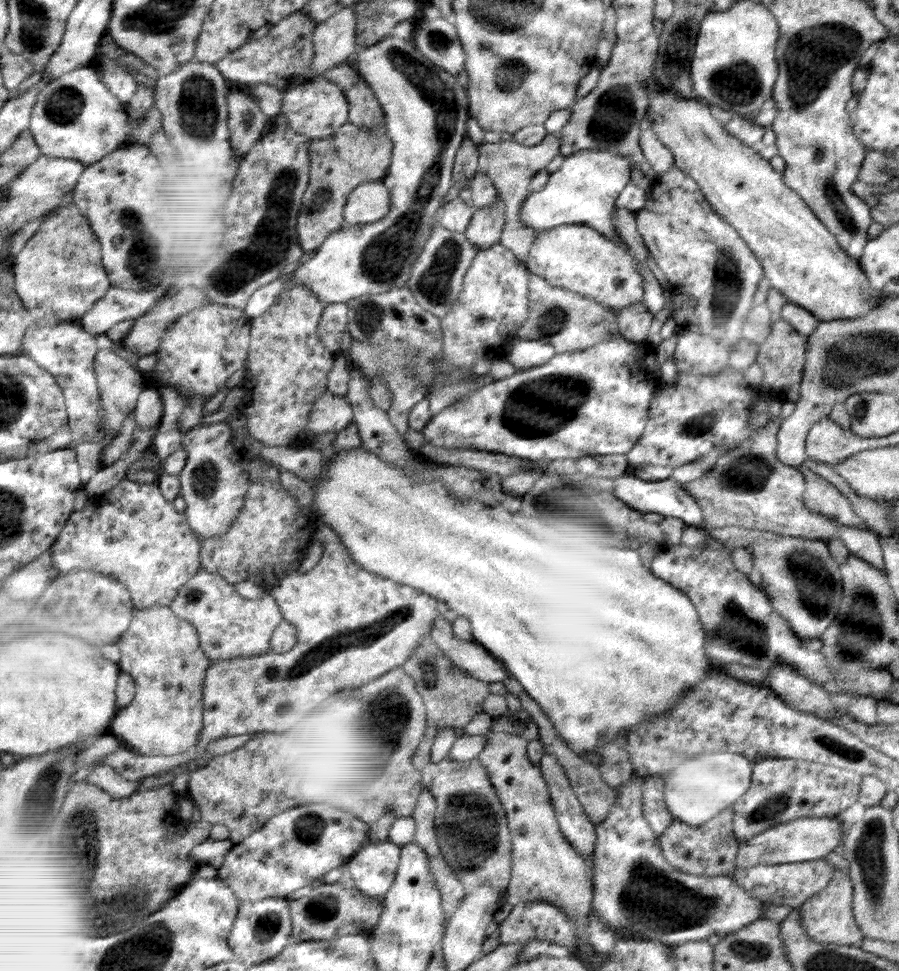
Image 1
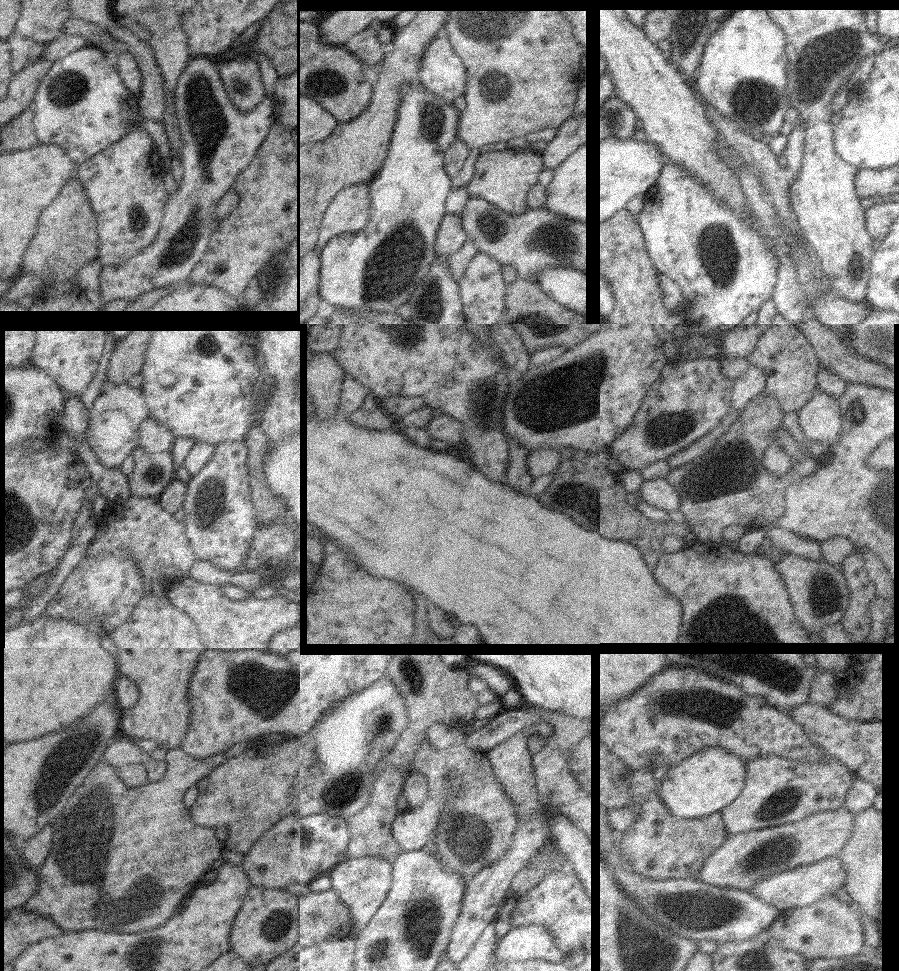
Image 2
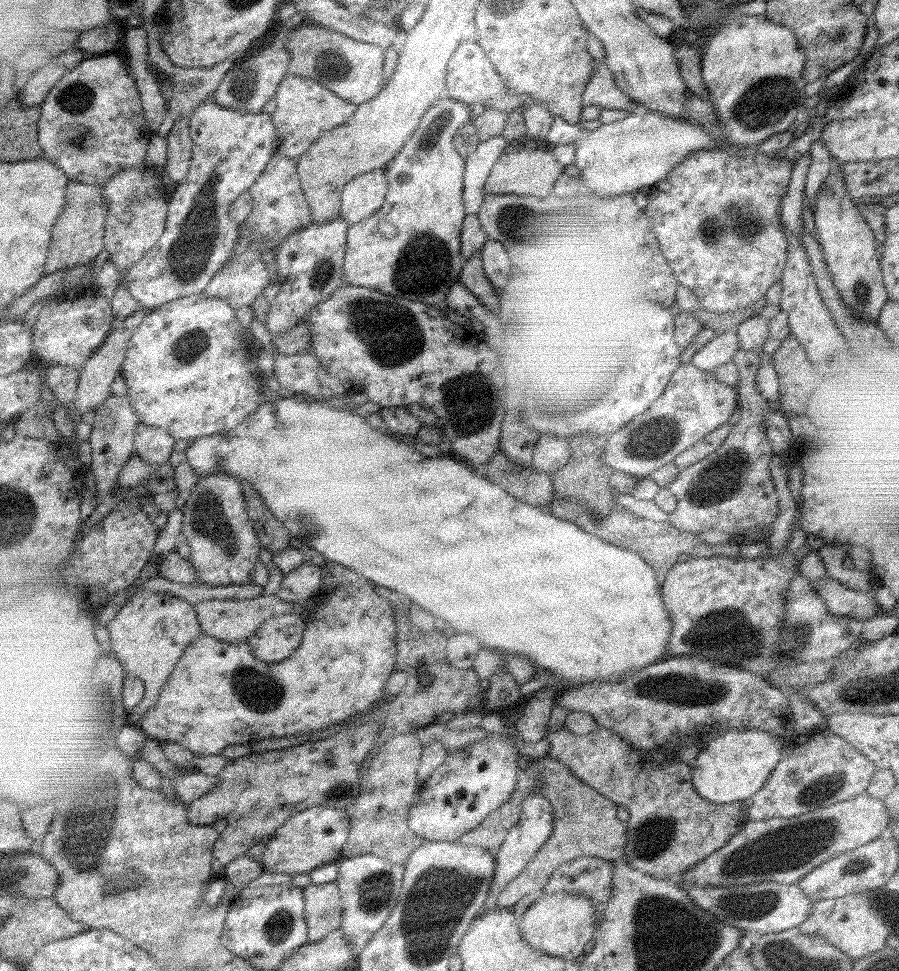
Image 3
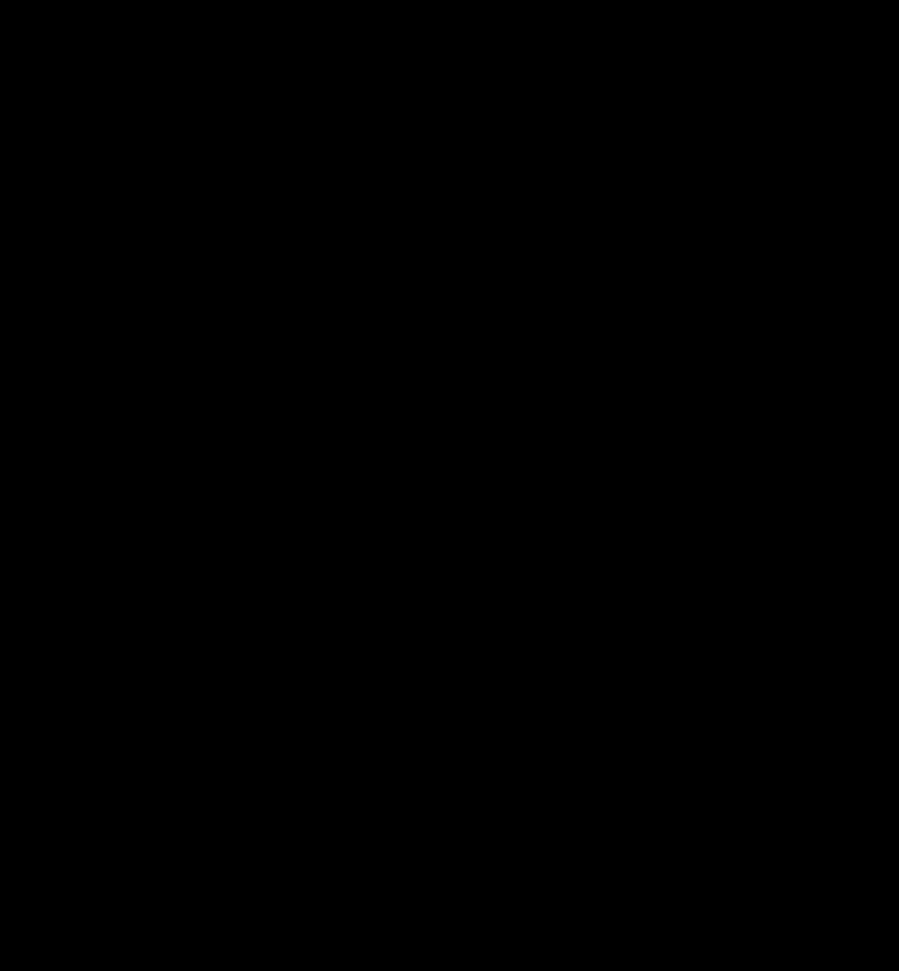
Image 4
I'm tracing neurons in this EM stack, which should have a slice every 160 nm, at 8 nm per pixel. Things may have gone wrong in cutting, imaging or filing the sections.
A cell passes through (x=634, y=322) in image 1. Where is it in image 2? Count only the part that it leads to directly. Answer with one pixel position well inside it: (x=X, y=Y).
(x=538, y=239)

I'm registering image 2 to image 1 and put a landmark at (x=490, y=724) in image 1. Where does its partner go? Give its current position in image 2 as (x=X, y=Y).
(x=481, y=731)

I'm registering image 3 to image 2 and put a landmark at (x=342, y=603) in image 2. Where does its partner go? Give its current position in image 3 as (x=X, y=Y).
(x=335, y=607)

